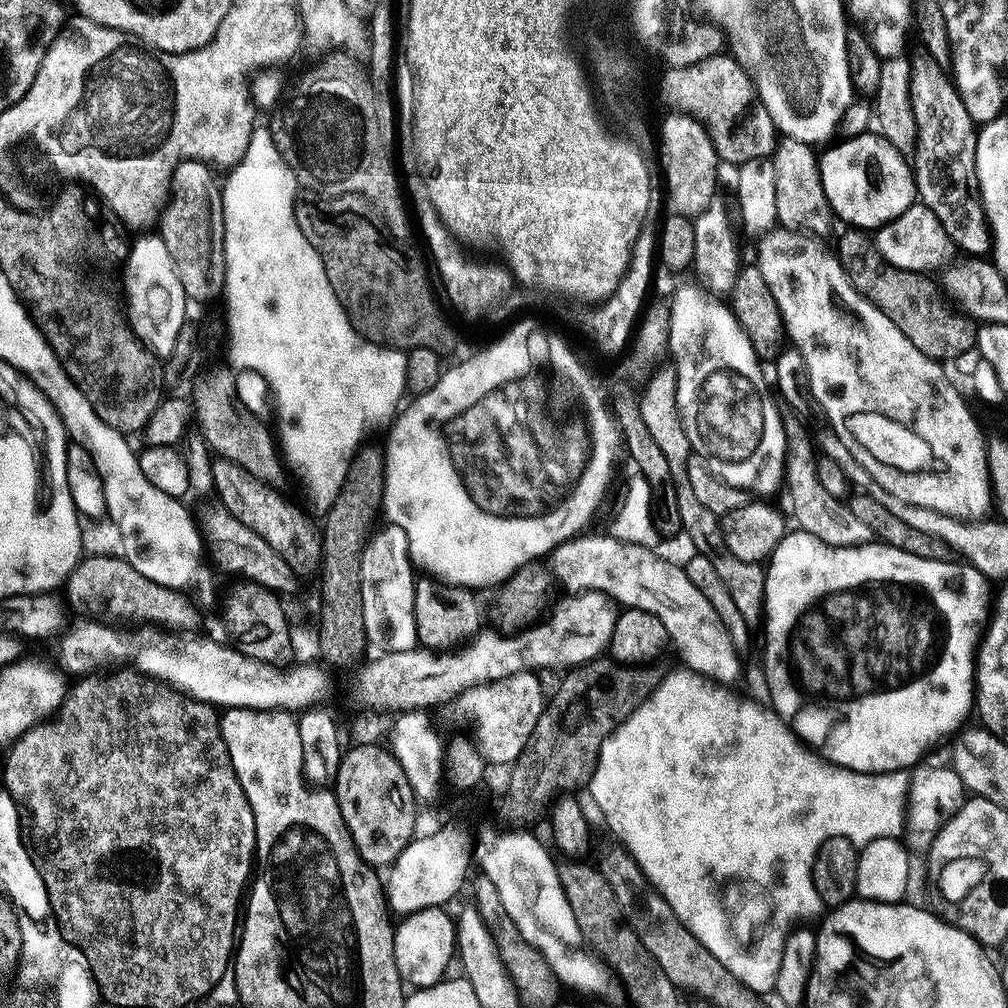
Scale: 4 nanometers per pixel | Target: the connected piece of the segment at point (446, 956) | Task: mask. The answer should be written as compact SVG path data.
M443 907L412 912L395 927L394 958L405 985L413 989L432 988L445 979L448 963L457 955L456 925Z

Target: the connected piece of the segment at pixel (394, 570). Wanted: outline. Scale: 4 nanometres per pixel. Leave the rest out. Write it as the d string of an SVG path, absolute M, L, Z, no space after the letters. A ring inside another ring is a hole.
M391 522L385 523L385 528L380 528L376 533L369 535L363 542L363 548L361 550L361 592L362 592L362 618L365 619L365 634L367 636L367 643L372 648L381 648L381 653L387 654L390 652L408 652L412 648L417 647L418 641L415 630L415 614L414 614L414 586L416 580L412 572L414 573L414 565L408 555L408 543L406 542L406 530L402 530Z

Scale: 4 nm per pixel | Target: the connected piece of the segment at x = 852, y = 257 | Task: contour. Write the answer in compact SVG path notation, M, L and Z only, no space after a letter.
M848 230L840 240L839 259L844 265L844 273L848 280L872 303L894 326L918 346L926 358L937 362L955 362L958 354L966 354L966 350L973 348L976 342L976 328L967 315L951 316L943 312L936 305L934 297L928 293L928 284L925 277L919 272L907 272L896 268L881 259L879 253L873 248L863 231Z

